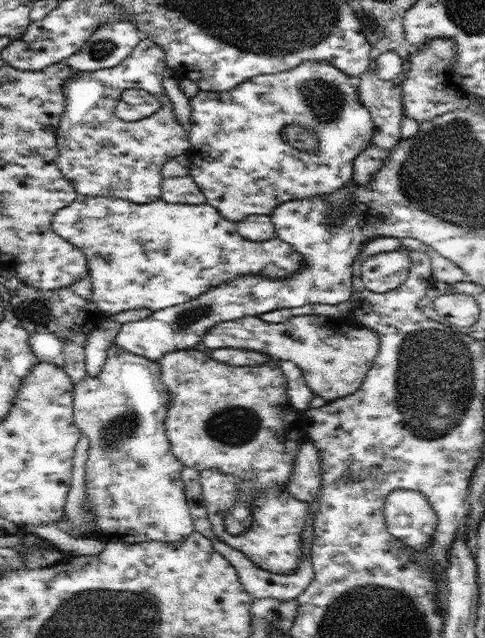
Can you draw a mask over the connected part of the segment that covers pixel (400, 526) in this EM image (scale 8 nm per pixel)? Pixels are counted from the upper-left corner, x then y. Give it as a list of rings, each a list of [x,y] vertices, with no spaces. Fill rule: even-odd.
[[[395,490],[389,492],[389,496],[385,498],[385,524],[387,524],[387,532],[391,536],[395,536],[401,544],[411,546],[413,552],[419,550],[427,550],[431,546],[431,540],[435,536],[435,528],[439,524],[439,518],[433,510],[433,506],[429,504],[429,500],[417,492],[417,490]]]

